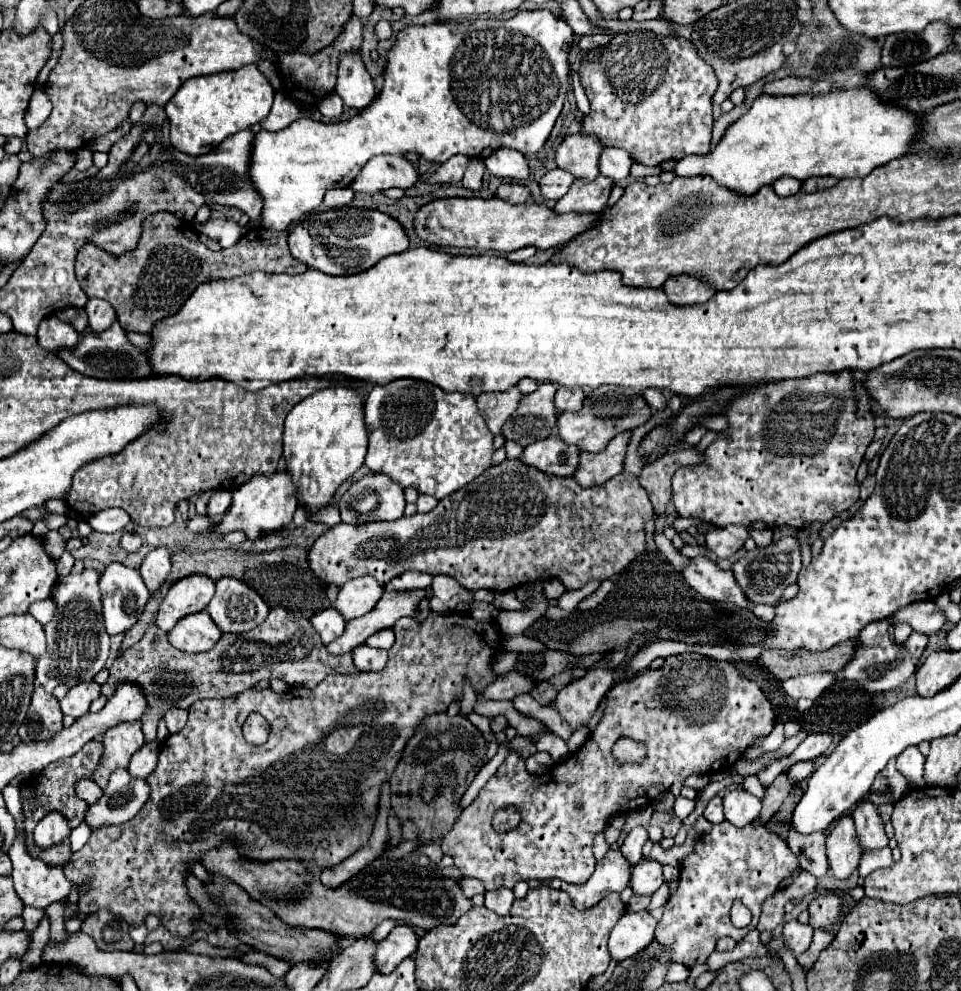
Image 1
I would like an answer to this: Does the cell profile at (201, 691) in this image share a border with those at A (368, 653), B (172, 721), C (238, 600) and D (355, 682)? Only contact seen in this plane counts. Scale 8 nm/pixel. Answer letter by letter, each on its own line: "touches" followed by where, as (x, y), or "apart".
A: touches (354, 663)
B: touches (173, 708)
C: touches (251, 628)
D: touches (324, 678)

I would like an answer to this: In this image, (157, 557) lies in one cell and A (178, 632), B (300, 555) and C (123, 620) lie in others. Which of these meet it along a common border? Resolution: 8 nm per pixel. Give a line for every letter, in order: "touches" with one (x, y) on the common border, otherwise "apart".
A: apart
B: touches (166, 577)
C: touches (144, 582)

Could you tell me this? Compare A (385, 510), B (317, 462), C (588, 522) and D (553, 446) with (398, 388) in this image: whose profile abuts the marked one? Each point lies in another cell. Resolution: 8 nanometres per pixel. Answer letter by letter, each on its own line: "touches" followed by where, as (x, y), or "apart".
A: touches (391, 477)
B: touches (366, 426)
C: touches (467, 484)
D: apart

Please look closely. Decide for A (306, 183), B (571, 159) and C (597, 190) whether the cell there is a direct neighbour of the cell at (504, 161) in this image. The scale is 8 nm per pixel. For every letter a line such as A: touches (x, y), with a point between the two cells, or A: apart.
A: touches (510, 148)
B: apart
C: apart

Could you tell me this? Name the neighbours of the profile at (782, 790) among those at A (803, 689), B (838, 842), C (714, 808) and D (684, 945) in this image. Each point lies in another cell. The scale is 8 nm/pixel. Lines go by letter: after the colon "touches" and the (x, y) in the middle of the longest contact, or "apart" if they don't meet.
A: apart
B: apart
C: apart
D: touches (758, 824)

